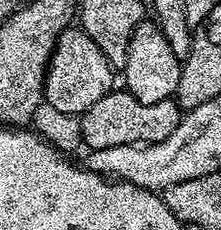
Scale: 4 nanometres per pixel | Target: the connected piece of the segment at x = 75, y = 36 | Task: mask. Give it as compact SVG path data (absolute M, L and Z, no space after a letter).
M68 28L55 45L47 69L43 97L60 112L81 115L113 89L111 77L111 65L105 60L101 48L97 48L97 44L93 44L93 40L81 28Z

